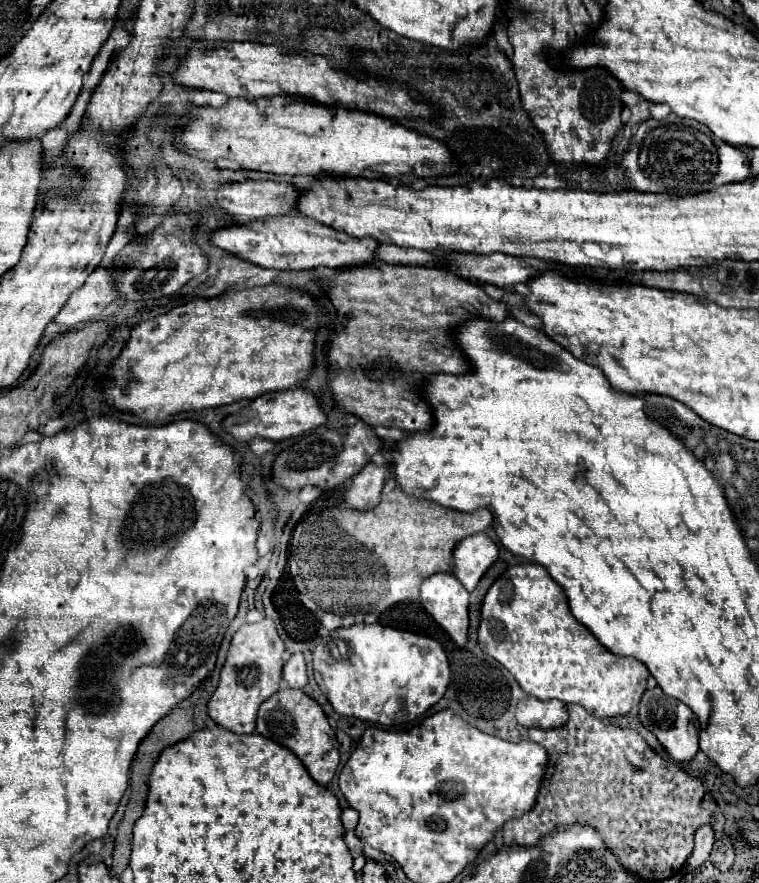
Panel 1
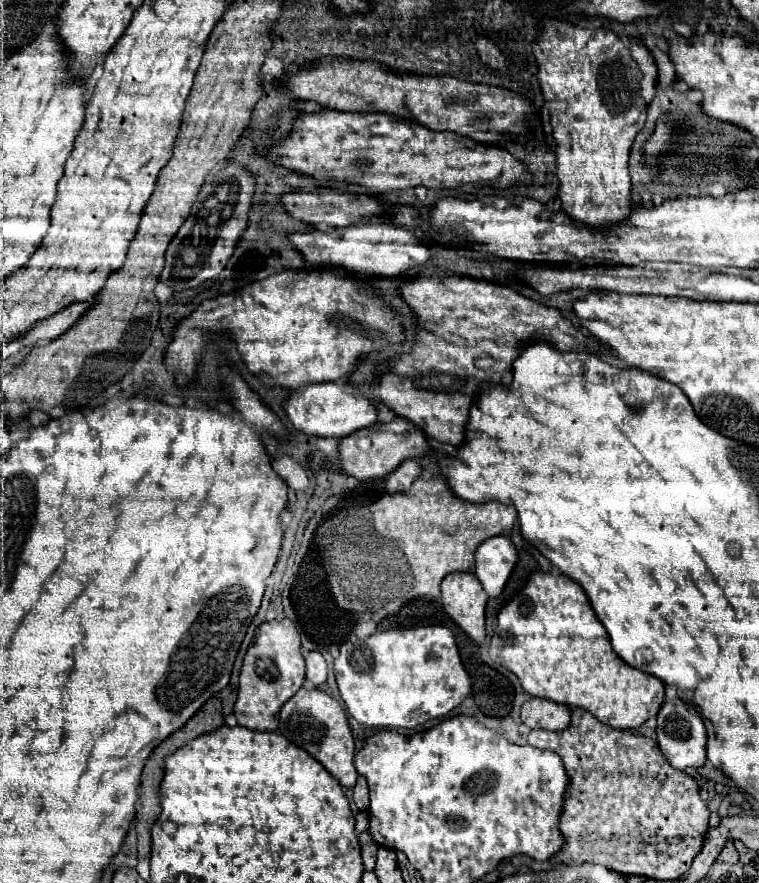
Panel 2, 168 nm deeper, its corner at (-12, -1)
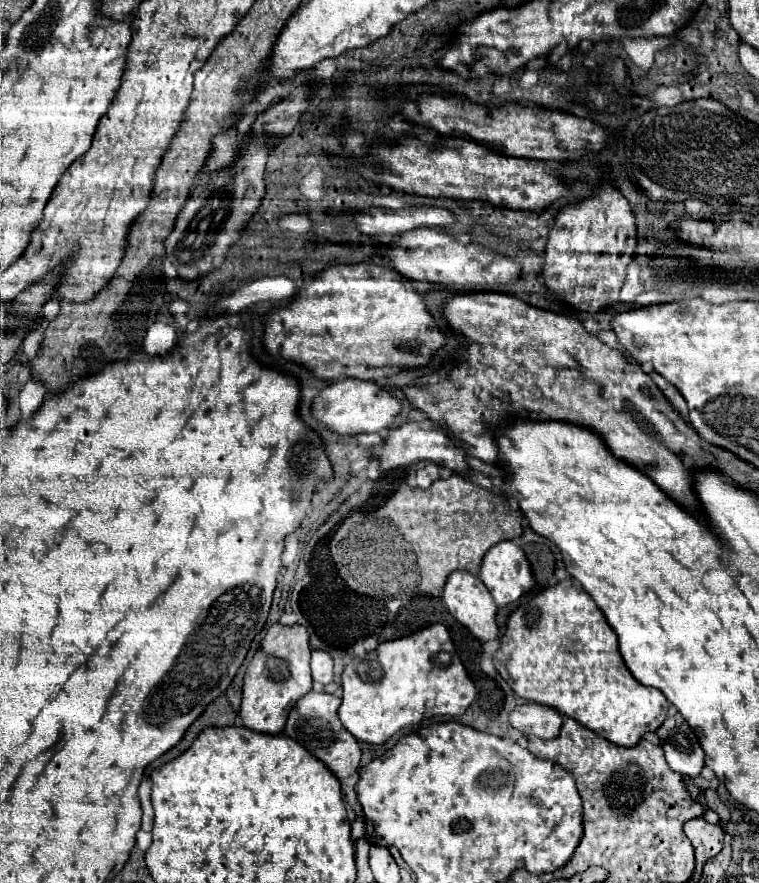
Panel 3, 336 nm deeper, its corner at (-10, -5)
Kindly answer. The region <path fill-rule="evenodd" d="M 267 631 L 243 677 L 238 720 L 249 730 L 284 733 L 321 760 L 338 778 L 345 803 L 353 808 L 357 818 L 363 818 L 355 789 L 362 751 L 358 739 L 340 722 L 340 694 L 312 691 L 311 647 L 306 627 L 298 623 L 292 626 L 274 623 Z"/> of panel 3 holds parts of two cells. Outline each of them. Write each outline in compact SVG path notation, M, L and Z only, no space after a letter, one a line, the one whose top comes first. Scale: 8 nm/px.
M274 623L254 654L243 677L237 718L243 727L264 734L283 733L288 713L301 696L312 691L311 647L305 626Z
M310 691L304 694L288 713L283 733L304 747L312 756L321 760L334 773L340 782L345 803L353 808L357 818L363 818L363 811L355 789L359 780L358 769L362 751L358 739L340 722L338 715L340 704L340 694L332 695L324 691Z

